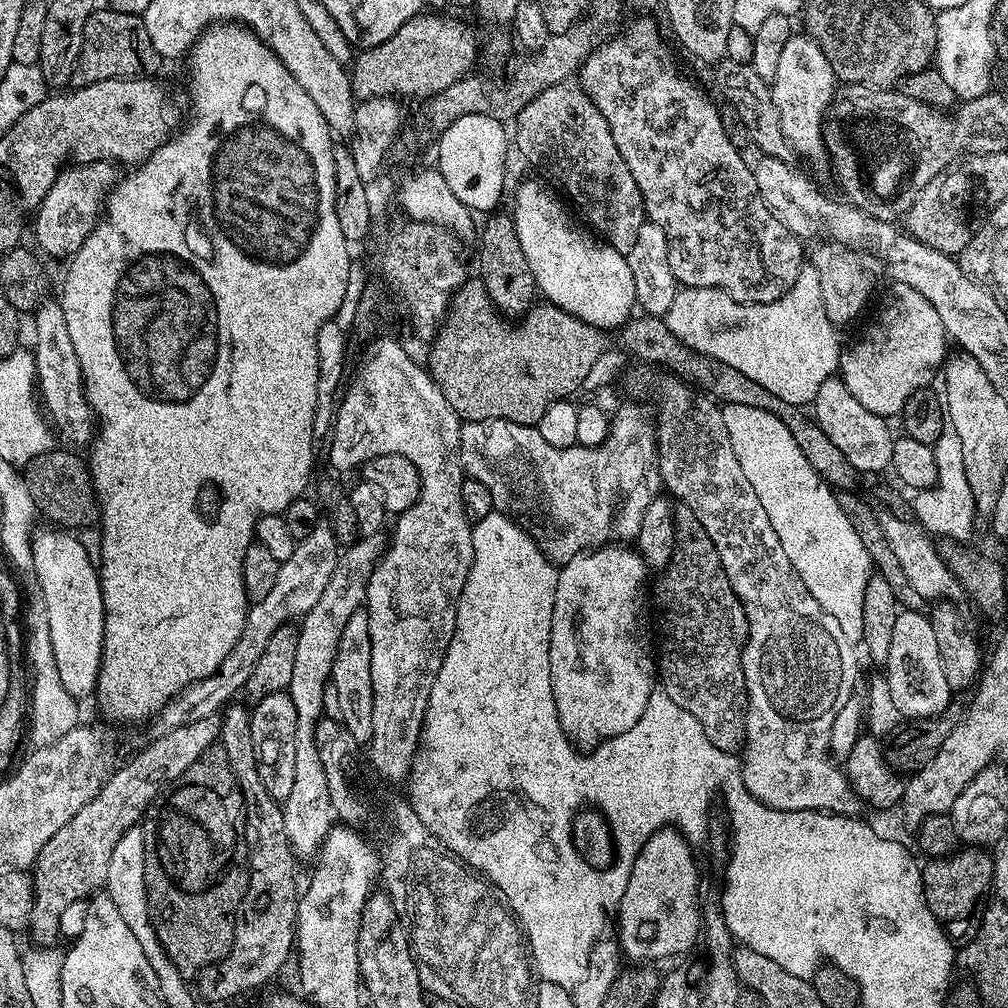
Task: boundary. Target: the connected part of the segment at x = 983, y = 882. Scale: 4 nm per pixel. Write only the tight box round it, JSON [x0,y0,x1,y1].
[922,846,993,945]

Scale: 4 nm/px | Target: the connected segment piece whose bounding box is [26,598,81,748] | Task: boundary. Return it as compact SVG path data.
M33 600L33 604L26 608L26 660L34 673L30 684L30 740L32 736L31 743L41 748L62 738L62 734L70 734L70 730L77 728L81 720L80 712L76 709L77 697L68 693L66 686L62 686L62 678L54 662L54 646L50 646L48 610L43 600Z

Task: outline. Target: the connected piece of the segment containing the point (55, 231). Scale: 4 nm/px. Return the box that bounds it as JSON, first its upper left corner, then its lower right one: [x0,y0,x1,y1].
[34,160,118,258]

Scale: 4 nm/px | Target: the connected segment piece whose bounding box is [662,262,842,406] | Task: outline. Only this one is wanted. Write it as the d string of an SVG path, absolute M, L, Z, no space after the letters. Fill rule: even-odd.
M811 262L804 263L792 289L769 304L743 304L720 288L681 287L662 319L678 342L754 378L784 406L811 405L822 382L833 379L840 366L838 328L826 314L822 281Z

